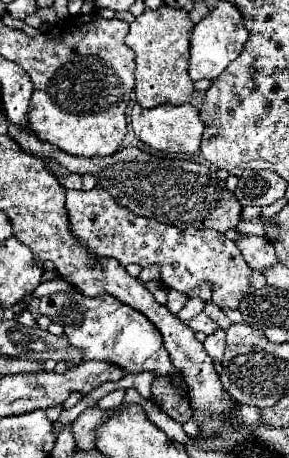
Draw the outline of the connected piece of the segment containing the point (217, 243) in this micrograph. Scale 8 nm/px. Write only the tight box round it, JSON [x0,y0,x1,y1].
[66,186,266,310]

